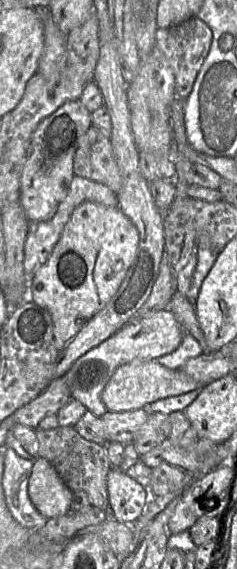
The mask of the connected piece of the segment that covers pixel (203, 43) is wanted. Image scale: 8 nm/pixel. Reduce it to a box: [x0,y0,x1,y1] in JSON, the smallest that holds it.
[155,16,212,100]

